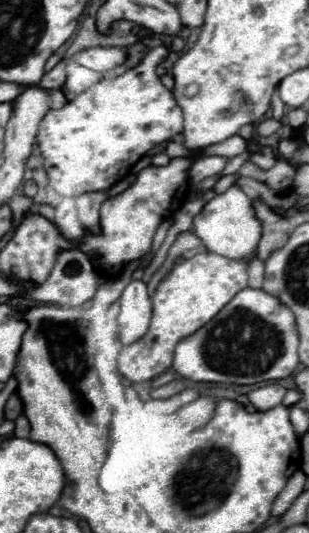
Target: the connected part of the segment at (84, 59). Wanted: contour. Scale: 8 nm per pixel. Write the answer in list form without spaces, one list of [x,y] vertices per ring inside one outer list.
[[[103,46],[89,48],[75,54],[75,62],[93,70],[111,70],[115,66],[121,66],[125,58],[127,58],[127,52],[123,48],[103,48]]]

